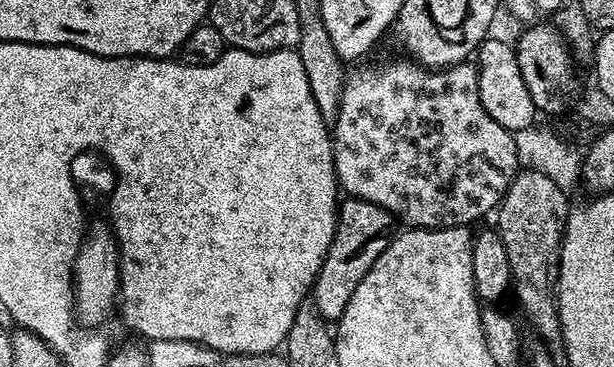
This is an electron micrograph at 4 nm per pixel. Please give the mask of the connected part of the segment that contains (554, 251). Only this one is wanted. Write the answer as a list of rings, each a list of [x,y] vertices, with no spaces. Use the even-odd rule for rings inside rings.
[[[520,170],[512,177],[495,213],[494,224],[502,238],[502,246],[506,246],[506,258],[510,258],[514,296],[516,292],[521,306],[530,312],[538,307],[546,312],[555,309],[560,246],[564,243],[564,230],[570,215],[568,199],[569,193],[560,190],[545,174]]]

